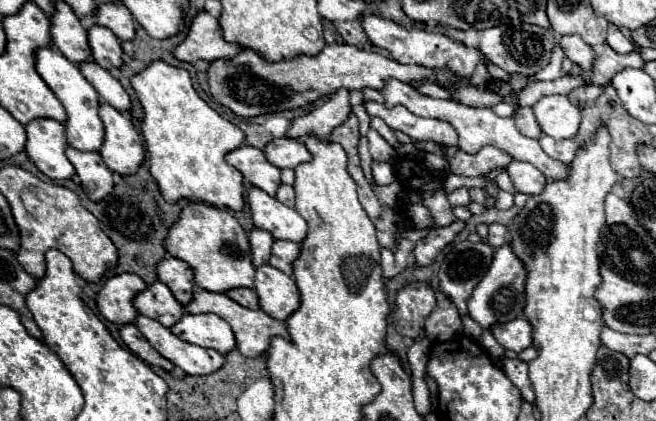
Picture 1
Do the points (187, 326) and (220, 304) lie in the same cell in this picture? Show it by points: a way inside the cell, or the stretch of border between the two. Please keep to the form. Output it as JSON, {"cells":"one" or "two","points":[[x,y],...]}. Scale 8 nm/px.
{"cells":"two","points":[[185,314],[213,313],[219,315],[226,323],[230,324],[236,336],[237,348]]}

